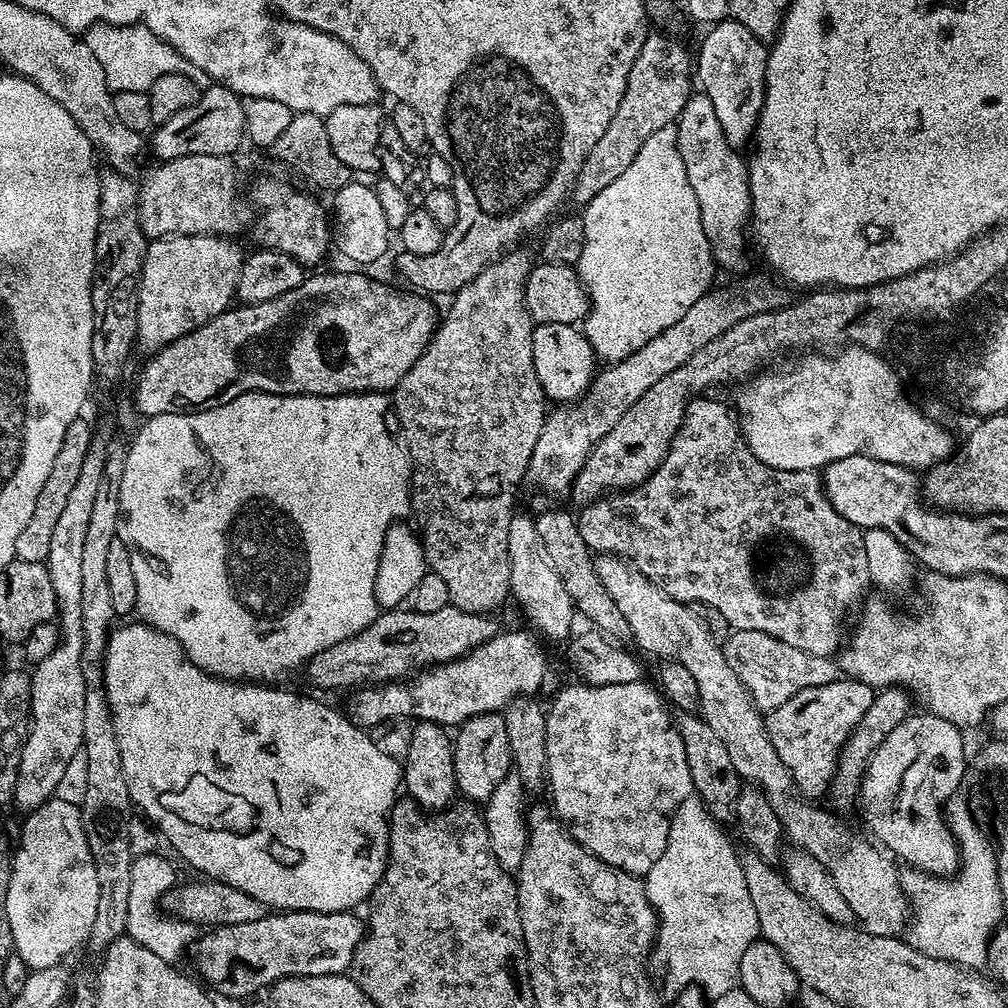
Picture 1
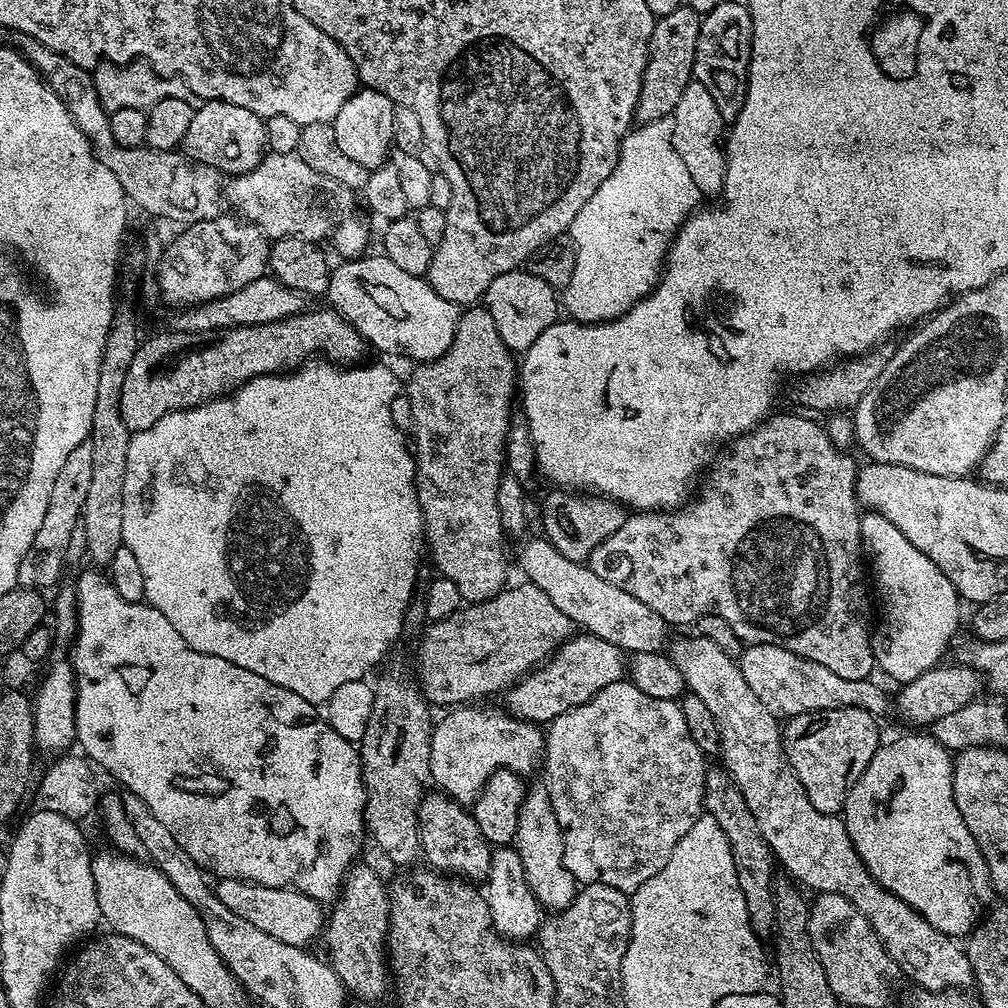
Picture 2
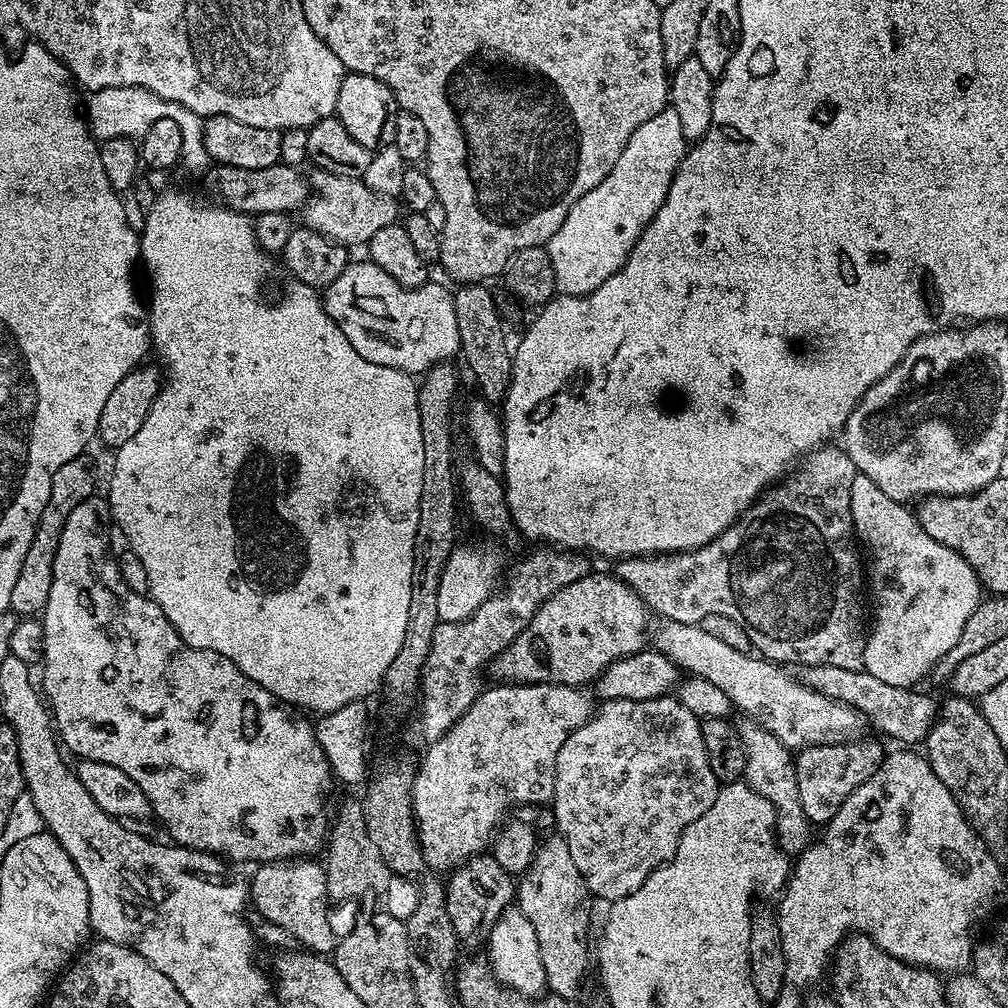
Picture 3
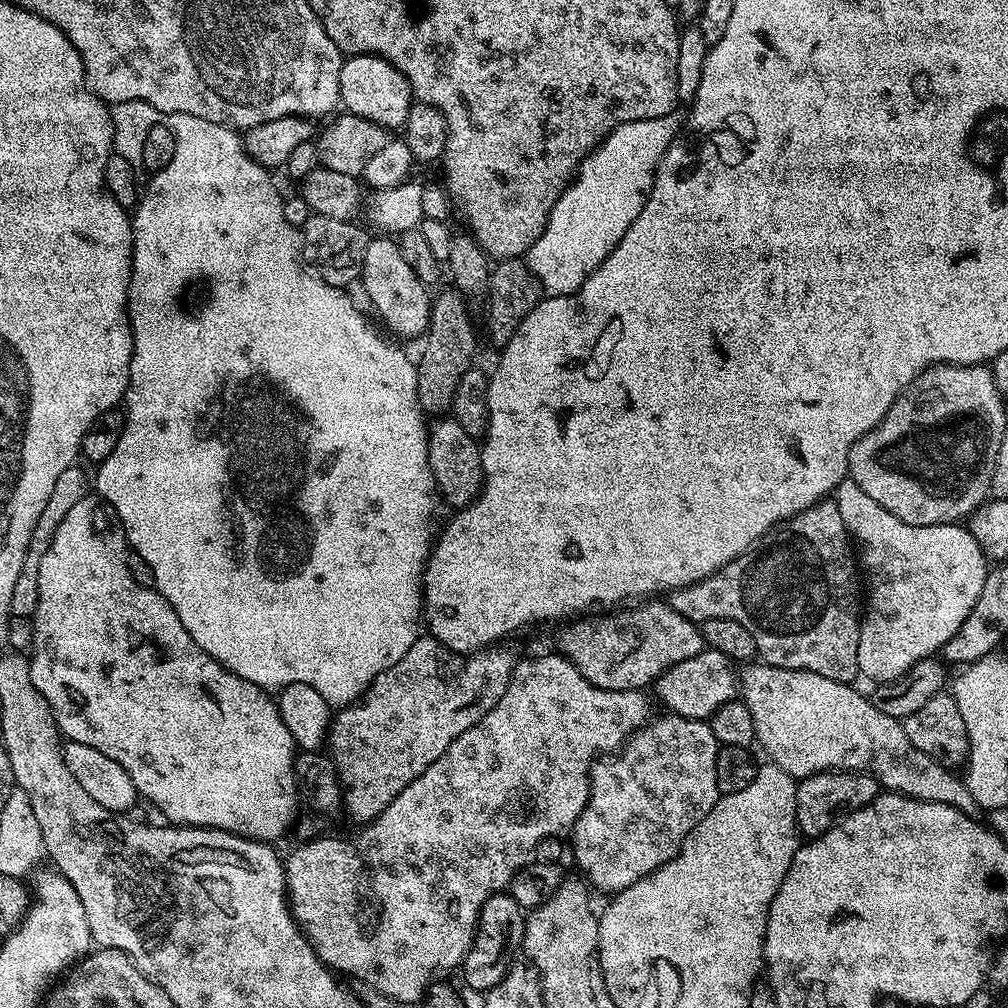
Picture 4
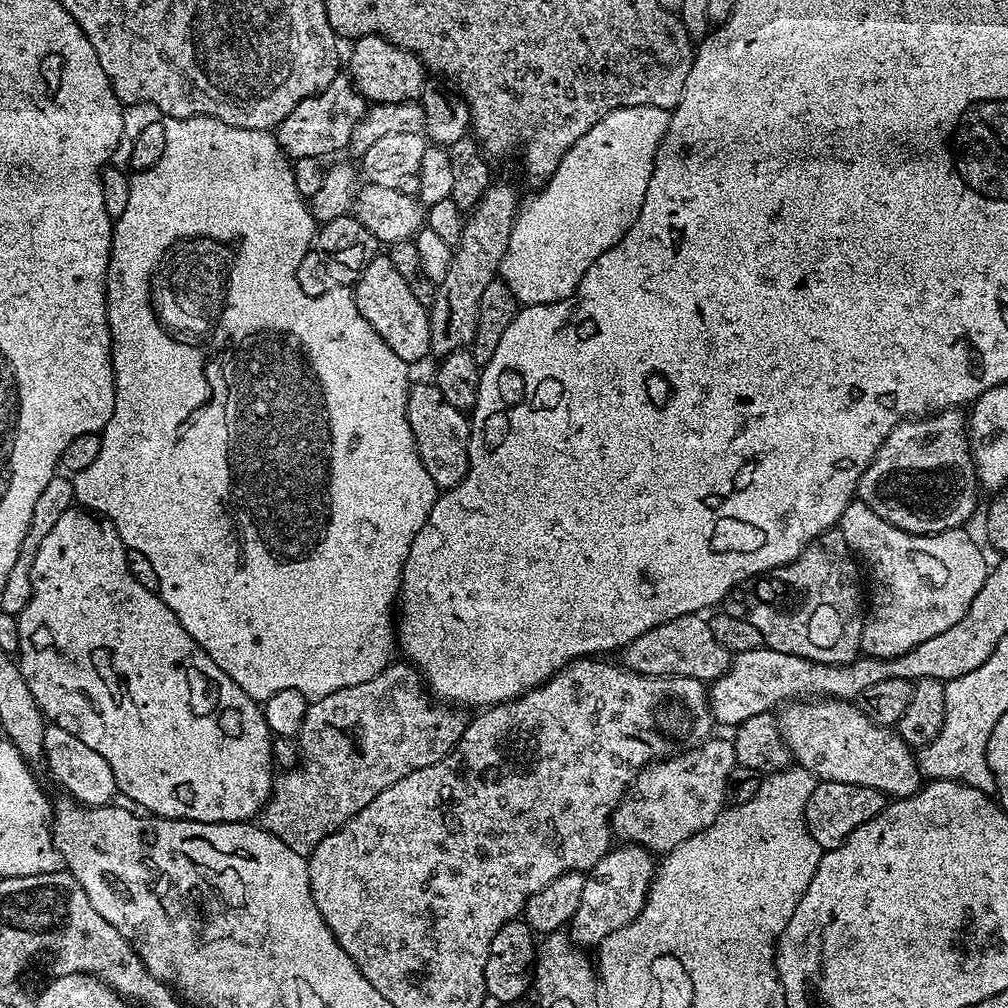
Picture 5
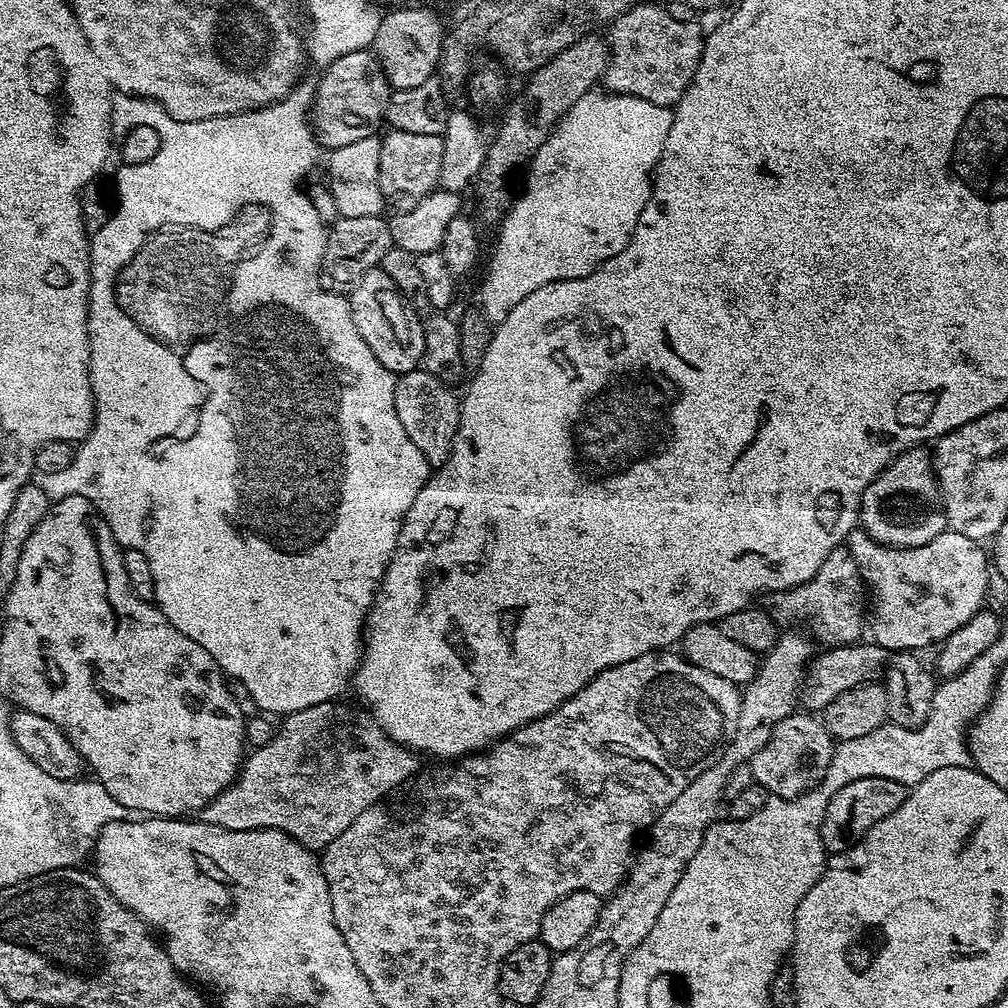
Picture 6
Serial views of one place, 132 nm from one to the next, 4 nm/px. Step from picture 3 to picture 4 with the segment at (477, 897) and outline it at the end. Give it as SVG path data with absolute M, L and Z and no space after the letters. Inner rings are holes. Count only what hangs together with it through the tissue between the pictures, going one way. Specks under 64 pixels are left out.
M507 891L493 892L491 898L484 903L480 911L480 921L476 924L476 937L473 938L462 965L464 980L471 991L486 994L494 986L498 986L502 978L506 978L510 967L507 956L524 943L525 919L525 909L520 908Z

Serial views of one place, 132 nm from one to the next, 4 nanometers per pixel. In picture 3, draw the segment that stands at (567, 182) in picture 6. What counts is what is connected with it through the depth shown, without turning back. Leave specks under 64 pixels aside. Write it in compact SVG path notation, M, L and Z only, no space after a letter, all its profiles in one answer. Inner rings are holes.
M671 106L654 114L650 122L642 122L642 126L634 130L618 162L614 162L614 170L610 170L610 174L602 178L602 182L598 182L598 186L594 186L590 194L574 202L570 214L566 214L566 222L558 226L558 234L554 234L554 238L548 240L546 247L550 254L550 262L554 266L554 282L559 295L585 296L590 294L598 290L598 286L602 286L606 278L610 278L624 267L630 250L638 242L641 230L652 221L654 214L658 214L685 151L686 139L683 136L681 119Z

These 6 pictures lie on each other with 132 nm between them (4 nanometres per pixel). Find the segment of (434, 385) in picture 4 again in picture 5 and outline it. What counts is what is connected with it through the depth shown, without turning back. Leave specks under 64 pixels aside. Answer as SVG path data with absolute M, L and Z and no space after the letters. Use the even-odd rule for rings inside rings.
M492 182L475 208L467 213L460 242L455 245L452 253L450 270L446 270L446 278L442 278L442 282L436 286L434 302L428 309L428 329L433 357L443 358L452 352L463 352L471 345L478 330L478 302L482 302L482 290L486 290L486 286L490 286L490 282L497 279L501 271L504 255L510 246L512 225L515 224L517 215L518 203L516 204L515 190L508 184L498 184L498 182Z

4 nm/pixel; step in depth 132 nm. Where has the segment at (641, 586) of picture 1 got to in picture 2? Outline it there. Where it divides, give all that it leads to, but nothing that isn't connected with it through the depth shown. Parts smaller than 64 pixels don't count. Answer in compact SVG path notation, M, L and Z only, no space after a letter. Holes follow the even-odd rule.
M691 634L685 640L673 639L670 644L670 655L672 661L678 666L678 670L682 670L684 675L684 682L687 691L693 696L702 698L702 702L706 705L710 714L714 714L714 722L718 722L718 730L720 731L720 742L723 748L722 752L722 764L726 769L728 775L732 777L733 782L736 784L738 790L741 791L742 798L745 799L746 805L750 806L750 811L754 814L754 819L758 822L758 828L761 830L762 838L768 844L769 849L772 851L775 857L775 863L780 868L784 867L789 877L797 885L803 886L805 889L813 888L813 893L819 894L822 892L829 892L830 894L838 894L842 898L846 898L854 905L859 912L863 912L864 917L872 924L872 928L878 934L878 938L886 946L886 950L890 954L890 958L894 958L894 962L899 966L901 973L905 977L908 976L914 983L920 984L921 989L928 992L947 992L949 990L968 990L973 987L974 981L972 979L972 967L970 966L970 958L967 951L963 947L960 948L953 937L942 934L934 926L930 926L930 922L926 922L926 918L918 910L914 910L906 902L902 902L902 898L898 898L892 892L888 892L879 884L874 877L872 877L866 870L864 863L858 858L858 854L854 850L854 846L850 842L850 834L848 833L848 827L845 826L843 819L839 815L831 816L830 814L822 814L822 810L814 810L814 805L811 804L810 798L806 798L806 790L802 790L802 782L798 782L798 778L794 774L794 770L790 766L790 762L786 758L784 753L784 738L782 735L782 724L777 717L770 714L770 710L766 710L766 706L762 706L762 702L758 702L757 696L754 694L754 690L750 690L750 686L746 686L746 678L742 678L742 670L739 663L733 657L727 656L722 650L718 650L718 646L714 646L714 642L710 642L706 638L702 638L699 634Z

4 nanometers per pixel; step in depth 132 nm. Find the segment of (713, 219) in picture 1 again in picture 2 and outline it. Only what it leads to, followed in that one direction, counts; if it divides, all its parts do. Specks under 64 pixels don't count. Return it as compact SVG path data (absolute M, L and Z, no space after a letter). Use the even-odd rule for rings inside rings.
M695 80L688 83L678 98L678 104L671 115L674 127L671 130L671 142L677 151L686 170L690 171L694 184L701 195L716 195L723 189L725 178L725 158L721 136L724 132L724 121L718 112L718 106L710 95L710 90Z

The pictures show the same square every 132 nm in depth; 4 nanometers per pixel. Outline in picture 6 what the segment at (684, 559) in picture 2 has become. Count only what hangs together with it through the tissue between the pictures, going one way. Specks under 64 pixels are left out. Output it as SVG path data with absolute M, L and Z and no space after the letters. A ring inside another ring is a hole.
M846 546L830 550L826 562L818 566L818 574L810 582L771 597L770 611L781 626L800 626L803 620L812 623L811 635L824 646L855 644L866 632L866 585L858 570L858 562Z

